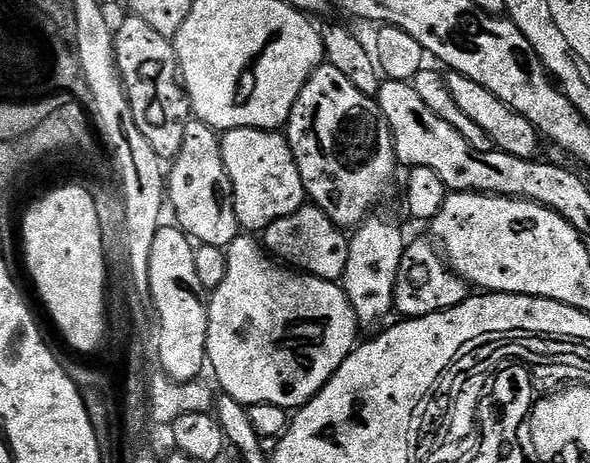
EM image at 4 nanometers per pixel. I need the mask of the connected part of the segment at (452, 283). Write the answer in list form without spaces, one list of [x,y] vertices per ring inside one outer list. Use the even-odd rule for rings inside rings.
[[[408,241],[401,256],[401,264],[397,268],[393,310],[404,319],[424,318],[448,310],[464,302],[469,296],[468,283],[448,269],[440,251],[428,242]]]

